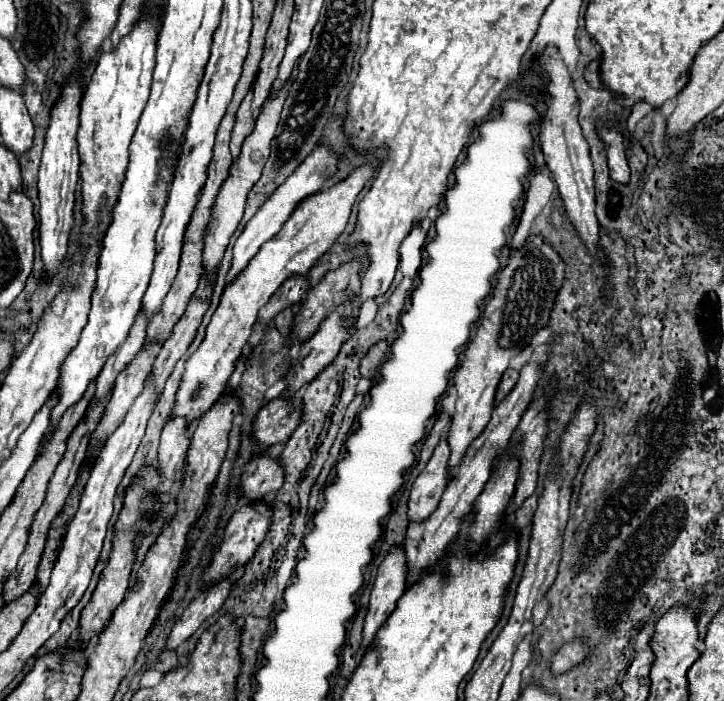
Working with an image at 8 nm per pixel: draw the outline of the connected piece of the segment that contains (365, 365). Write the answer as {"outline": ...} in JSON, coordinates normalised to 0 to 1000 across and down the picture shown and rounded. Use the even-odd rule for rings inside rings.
{"outline":[[[526,485],[526,488],[521,488],[507,505],[504,505],[504,511],[499,514],[499,536],[501,539],[515,539],[518,536],[518,531],[523,528],[523,522],[529,519],[529,514],[532,514],[532,502],[535,502],[535,488],[532,485]]]}

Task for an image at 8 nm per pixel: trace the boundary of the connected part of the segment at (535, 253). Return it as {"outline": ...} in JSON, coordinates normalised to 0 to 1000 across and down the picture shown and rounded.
{"outline":[[[747,340],[728,342],[728,348],[703,371],[700,382],[692,385],[689,402],[681,414],[681,425],[673,431],[664,451],[659,476],[642,499],[642,508],[628,531],[631,573],[617,619],[617,633],[623,642],[620,679],[628,676],[628,668],[634,656],[640,656],[645,639],[651,636],[651,628],[656,628],[656,622],[662,622],[675,605],[684,579],[681,565],[695,531],[703,522],[703,514],[717,505],[733,488],[733,482],[758,459],[758,448],[769,414],[778,405],[778,397],[780,377],[758,348],[750,348]]]}

